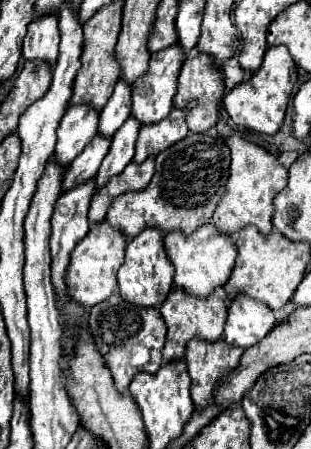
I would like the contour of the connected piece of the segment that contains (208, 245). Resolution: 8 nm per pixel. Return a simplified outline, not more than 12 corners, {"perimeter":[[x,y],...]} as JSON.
{"perimeter":[[213,224],[169,232],[173,288],[207,298],[229,280],[235,240]]}

